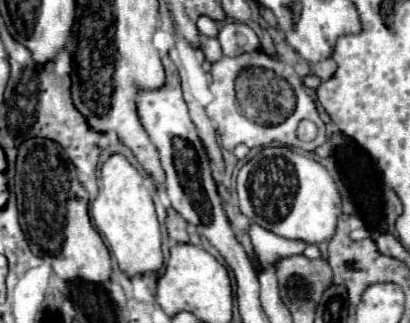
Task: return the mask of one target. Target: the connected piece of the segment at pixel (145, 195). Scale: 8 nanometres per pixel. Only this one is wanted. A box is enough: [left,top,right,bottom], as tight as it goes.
[91,155,163,277]

